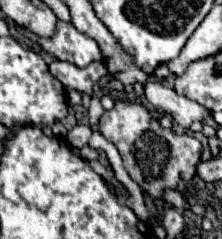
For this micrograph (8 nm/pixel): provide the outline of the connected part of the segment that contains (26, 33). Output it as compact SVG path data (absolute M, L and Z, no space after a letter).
M57 21L55 33L51 37L39 37L23 25L17 25L17 29L25 39L37 43L53 59L67 61L77 67L87 67L93 61L105 61L105 55L99 49L97 41L85 33L79 33L71 23Z

